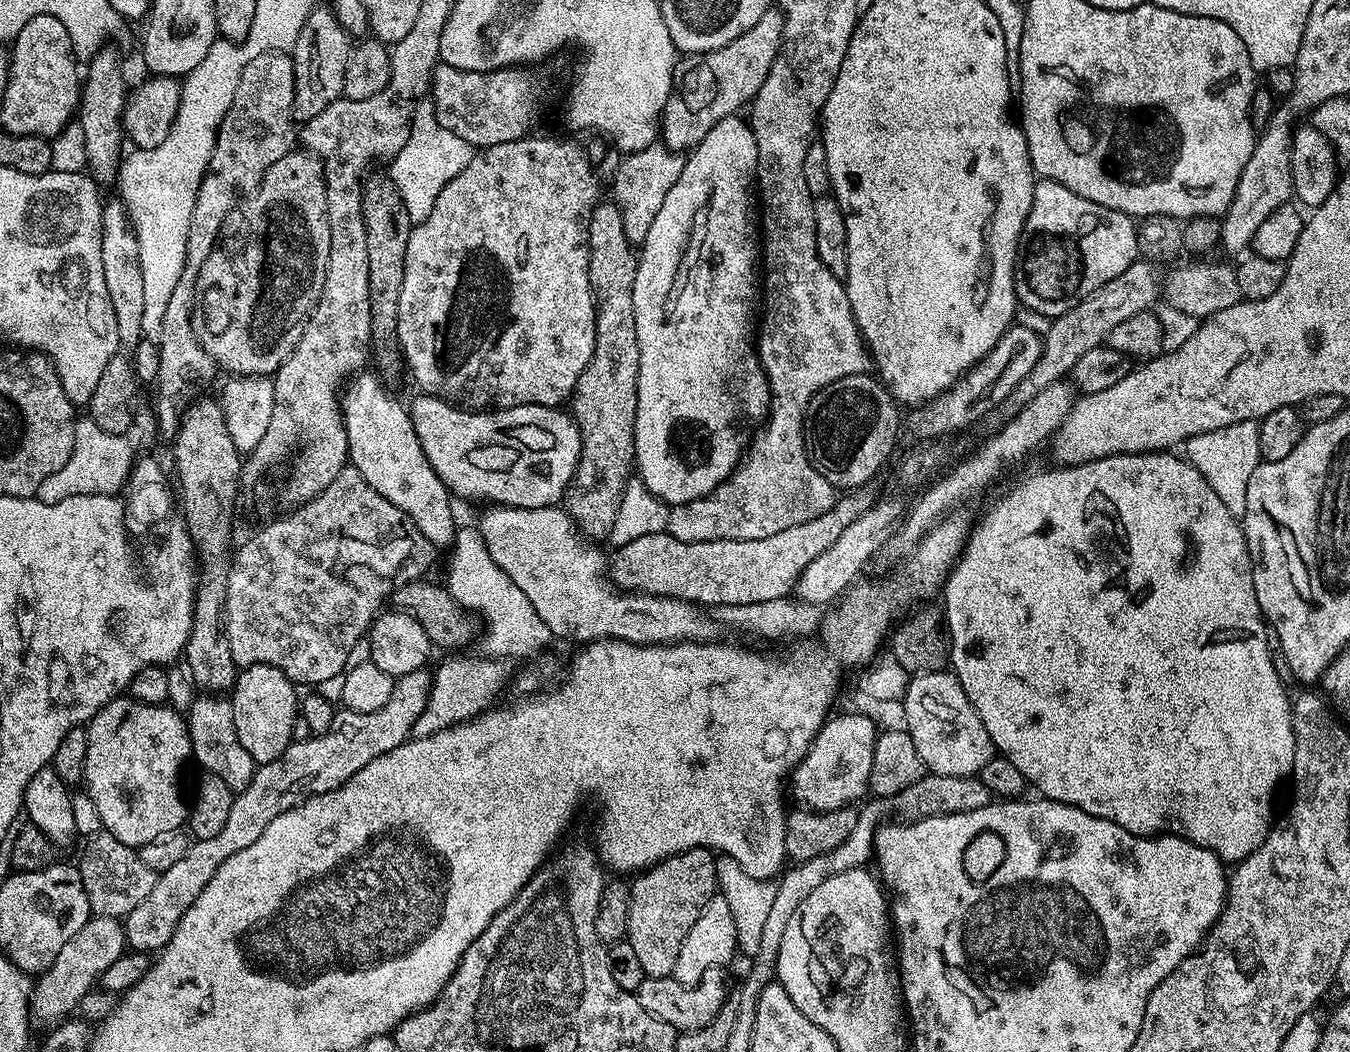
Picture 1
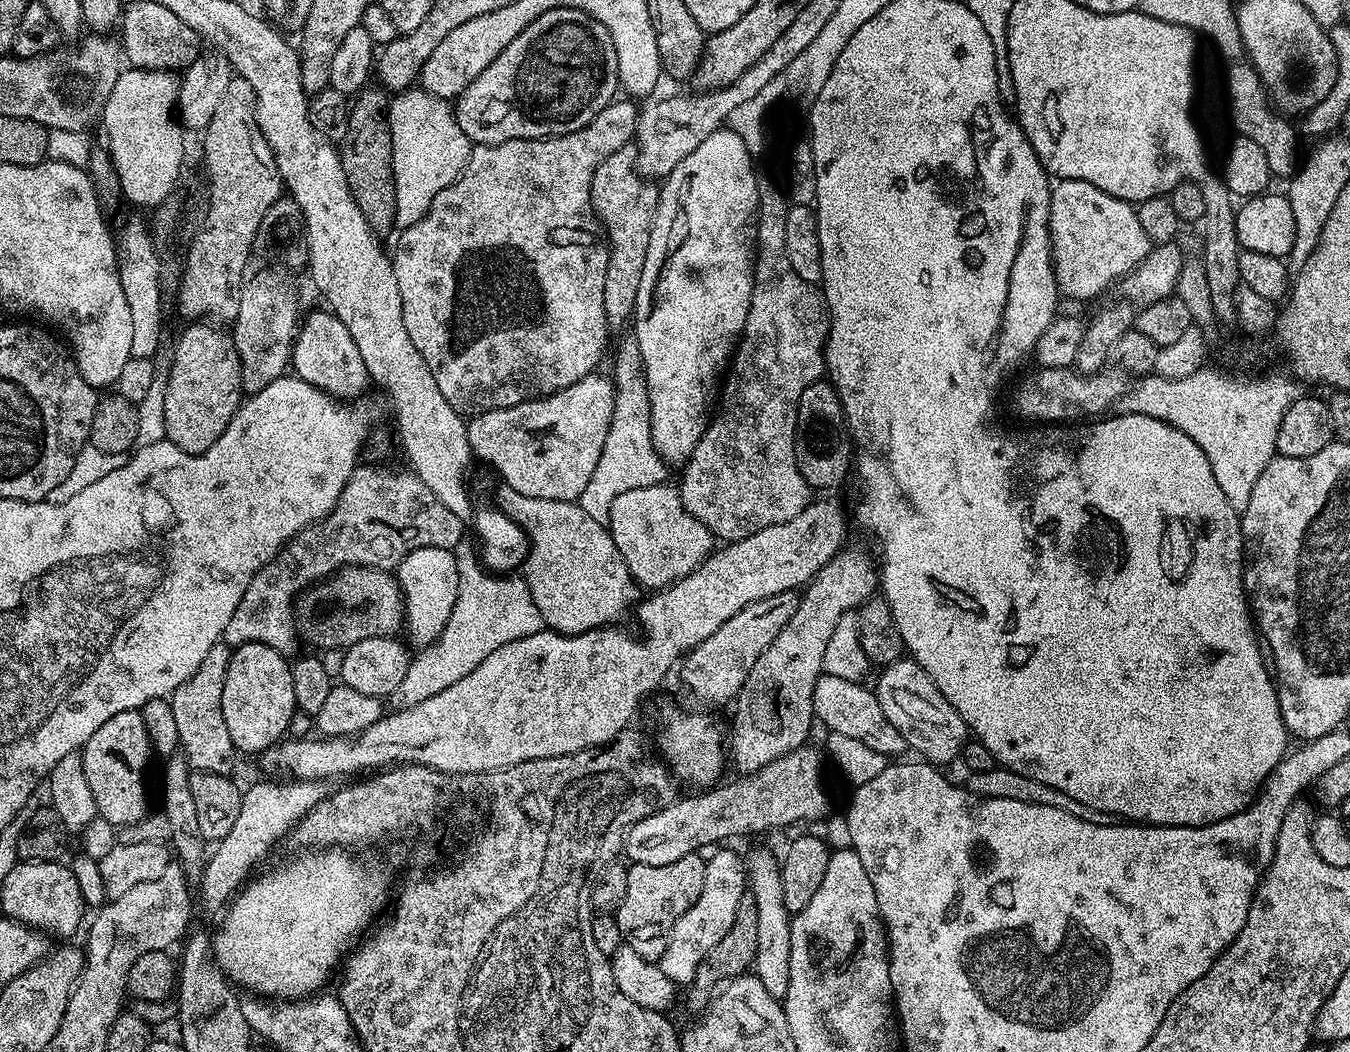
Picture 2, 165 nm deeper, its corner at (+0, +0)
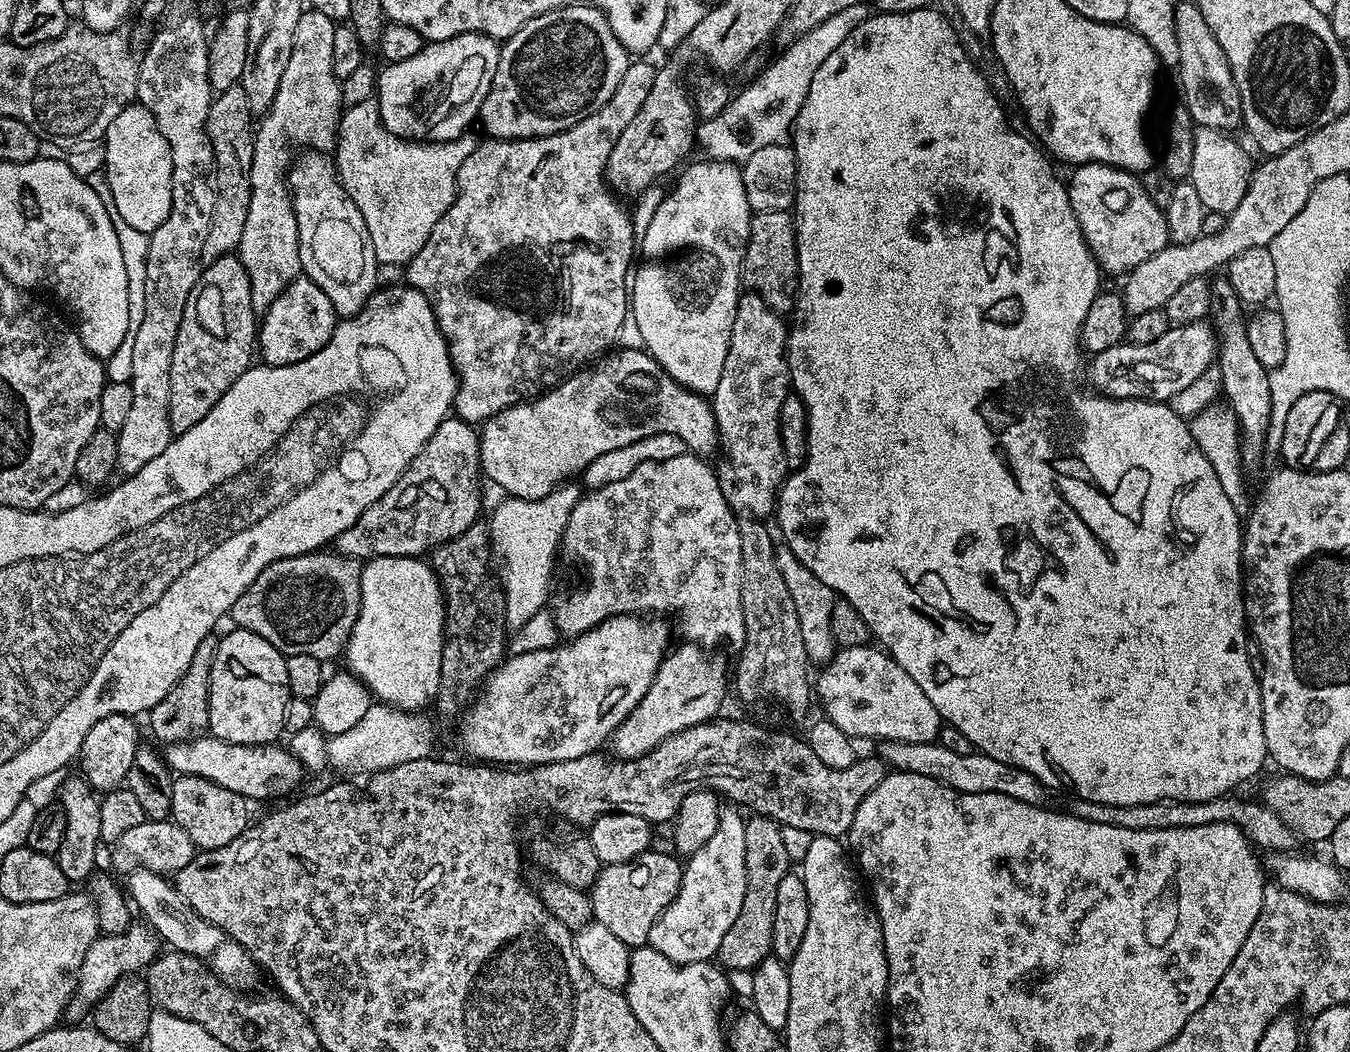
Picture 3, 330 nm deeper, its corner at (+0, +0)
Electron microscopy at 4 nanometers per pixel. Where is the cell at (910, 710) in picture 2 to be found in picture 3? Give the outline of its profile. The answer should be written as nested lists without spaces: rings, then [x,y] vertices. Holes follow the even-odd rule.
[[[868,644],[854,646],[853,648],[840,648],[836,655],[819,669],[820,677],[814,680],[814,696],[824,707],[823,715],[838,730],[846,735],[859,738],[859,736],[873,736],[876,742],[897,740],[898,742],[926,742],[933,743],[939,737],[942,721],[938,710],[934,710],[934,702],[922,694],[918,682],[894,662],[887,651],[879,647],[872,648]]]

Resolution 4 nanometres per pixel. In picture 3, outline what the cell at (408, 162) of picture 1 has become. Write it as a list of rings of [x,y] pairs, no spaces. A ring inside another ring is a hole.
[[[375,99],[349,104],[341,111],[334,145],[337,176],[366,221],[381,265],[406,266],[422,250],[438,218],[456,201],[458,170],[477,143],[472,134],[431,142],[403,140],[384,128]]]

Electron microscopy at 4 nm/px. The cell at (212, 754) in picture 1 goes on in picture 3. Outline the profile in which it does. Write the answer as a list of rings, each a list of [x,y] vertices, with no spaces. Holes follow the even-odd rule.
[[[216,634],[202,638],[202,642],[198,642],[198,650],[194,650],[194,658],[190,658],[190,666],[186,666],[186,674],[182,674],[182,678],[174,682],[166,698],[162,698],[162,702],[158,702],[158,706],[147,713],[146,720],[152,727],[153,734],[160,739],[161,745],[188,742],[208,732],[210,666],[219,641],[220,636]]]

